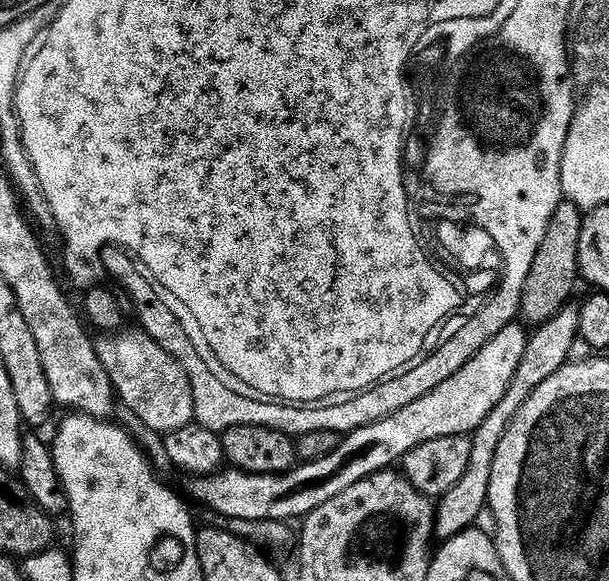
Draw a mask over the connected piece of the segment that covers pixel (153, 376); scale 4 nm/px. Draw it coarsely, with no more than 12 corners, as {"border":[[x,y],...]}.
{"border":[[146,330],[96,342],[118,402],[164,435],[196,420],[182,365]]}

